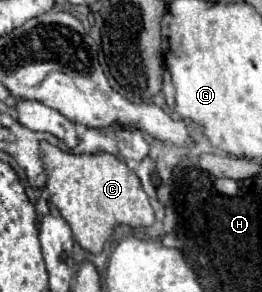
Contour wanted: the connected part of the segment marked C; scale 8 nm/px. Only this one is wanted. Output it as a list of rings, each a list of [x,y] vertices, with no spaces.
[[[42,142],[42,160],[48,174],[46,190],[50,194],[50,202],[72,226],[76,242],[86,252],[100,254],[104,242],[120,224],[132,228],[148,228],[154,224],[150,198],[142,190],[138,176],[122,160],[104,152],[74,156],[56,146],[50,146],[48,142]]]

